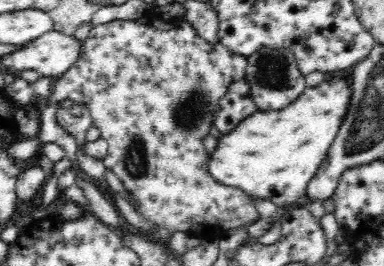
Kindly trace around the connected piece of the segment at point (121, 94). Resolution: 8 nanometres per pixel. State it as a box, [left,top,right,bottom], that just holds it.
[46,17,260,248]

